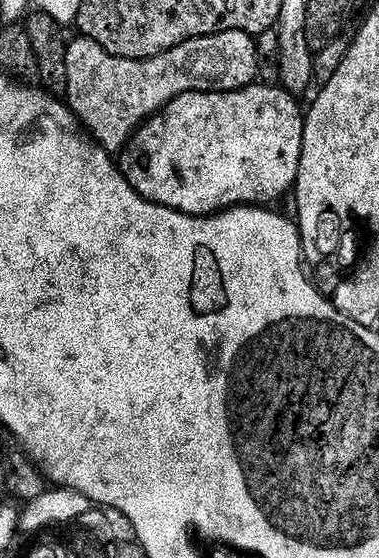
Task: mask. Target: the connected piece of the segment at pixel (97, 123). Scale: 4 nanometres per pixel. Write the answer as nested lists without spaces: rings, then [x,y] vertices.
[[[231,30],[218,32],[210,36],[202,36],[194,40],[186,40],[166,52],[153,58],[134,60],[133,58],[116,58],[106,48],[102,48],[94,40],[76,36],[68,42],[66,52],[66,84],[68,92],[66,101],[76,113],[81,126],[91,134],[93,140],[116,156],[127,147],[129,138],[148,121],[152,115],[159,112],[166,104],[170,104],[178,96],[186,92],[234,92],[257,81],[258,56],[256,55],[256,39],[246,32]]]

